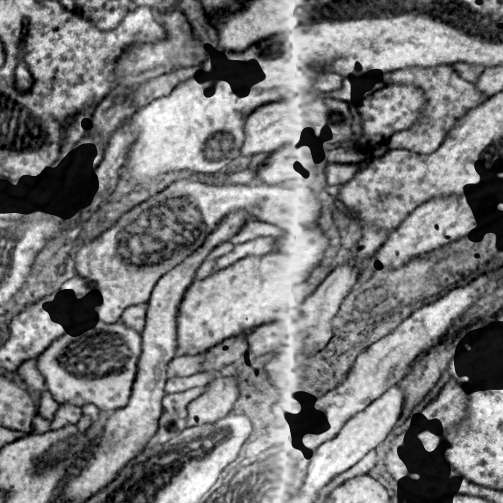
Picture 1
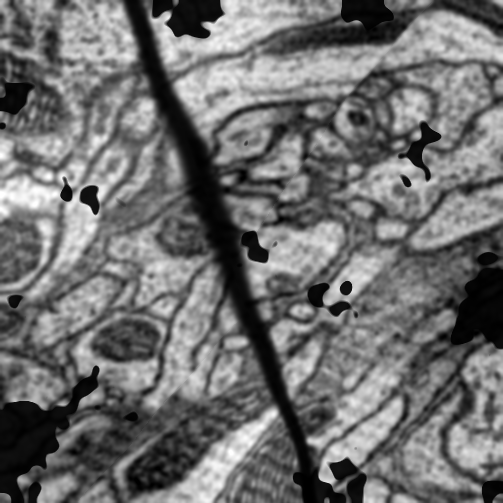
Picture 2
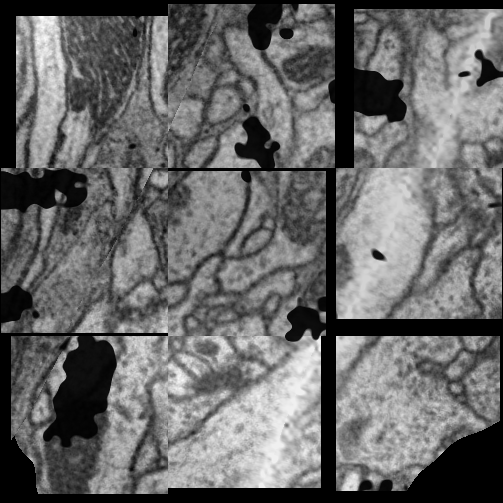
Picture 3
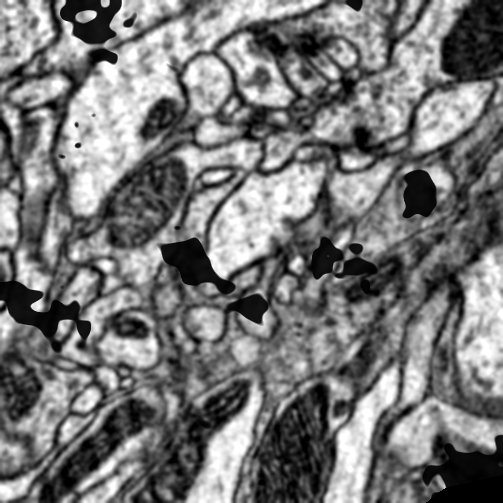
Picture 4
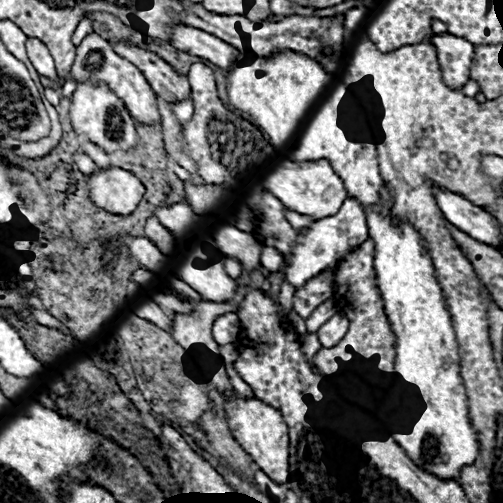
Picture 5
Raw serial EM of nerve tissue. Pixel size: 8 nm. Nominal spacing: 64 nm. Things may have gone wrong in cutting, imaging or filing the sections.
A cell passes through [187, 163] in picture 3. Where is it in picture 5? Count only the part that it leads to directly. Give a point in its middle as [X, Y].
[162, 239]

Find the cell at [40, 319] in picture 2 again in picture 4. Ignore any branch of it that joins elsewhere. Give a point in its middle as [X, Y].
[84, 288]

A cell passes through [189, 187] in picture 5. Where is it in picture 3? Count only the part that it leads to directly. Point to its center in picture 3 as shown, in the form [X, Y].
[259, 199]

